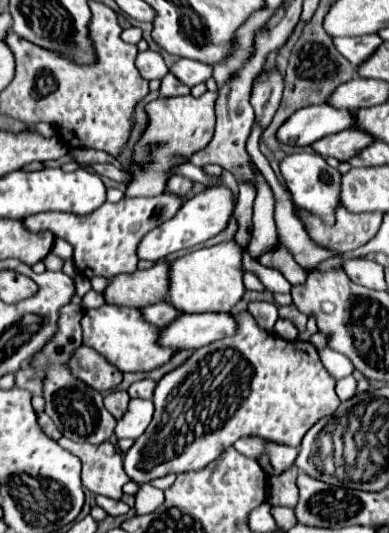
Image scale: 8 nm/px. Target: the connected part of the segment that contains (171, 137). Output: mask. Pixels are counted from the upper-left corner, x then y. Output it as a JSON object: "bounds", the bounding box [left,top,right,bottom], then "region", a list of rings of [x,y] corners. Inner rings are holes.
{"bounds":[126,92,218,198],"region":[[[204,92],[200,98],[194,96],[176,96],[176,98],[156,98],[144,106],[148,124],[142,134],[142,138],[134,144],[132,148],[132,158],[130,158],[130,172],[132,180],[128,182],[126,196],[136,198],[136,196],[158,196],[166,190],[166,180],[172,176],[172,168],[184,164],[194,152],[206,148],[206,144],[212,140],[214,134],[214,124],[216,124],[216,114],[214,114],[214,104],[216,104],[218,92]]]}

